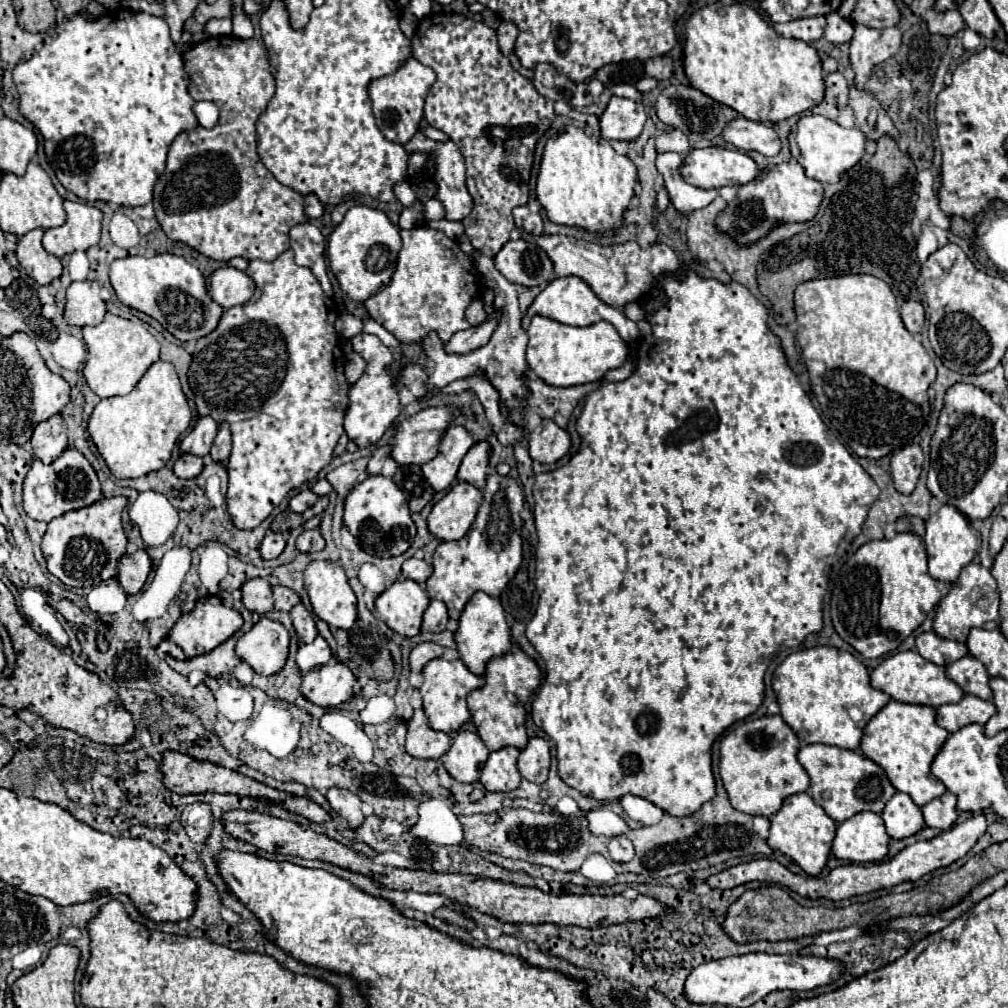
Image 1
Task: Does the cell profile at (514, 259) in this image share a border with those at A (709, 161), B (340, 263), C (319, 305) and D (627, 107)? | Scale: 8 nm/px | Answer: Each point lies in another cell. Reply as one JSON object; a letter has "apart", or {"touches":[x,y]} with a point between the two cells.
{"A":"apart","B":"apart","C":"apart","D":"apart"}

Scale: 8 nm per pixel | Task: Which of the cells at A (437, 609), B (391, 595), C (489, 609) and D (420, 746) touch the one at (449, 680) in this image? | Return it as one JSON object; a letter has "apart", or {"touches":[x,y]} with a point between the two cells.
{"A":"apart","B":"apart","C":{"touches":[469,669]},"D":{"touches":[430,725]}}

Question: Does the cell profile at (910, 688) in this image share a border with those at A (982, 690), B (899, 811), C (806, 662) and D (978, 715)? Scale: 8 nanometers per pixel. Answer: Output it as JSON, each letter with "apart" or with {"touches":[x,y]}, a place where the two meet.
{"A":{"touches":[953,681]},"B":"apart","C":{"touches":[875,687]},"D":{"touches":[950,703]}}

